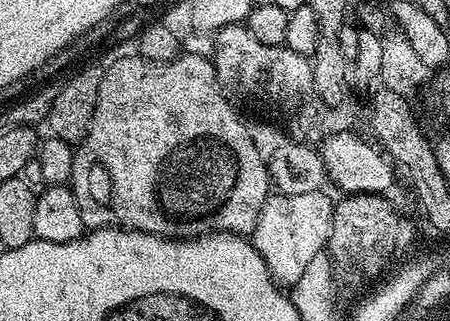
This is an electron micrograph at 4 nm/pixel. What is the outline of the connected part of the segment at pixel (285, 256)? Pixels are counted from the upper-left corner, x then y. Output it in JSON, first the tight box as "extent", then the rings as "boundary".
{"extent":[250,190,334,287],"boundary":[[[322,190],[298,195],[276,192],[265,200],[261,208],[257,224],[250,233],[250,240],[264,258],[275,283],[281,287],[294,285],[304,274],[311,259],[327,247],[334,202],[325,194]]]}

